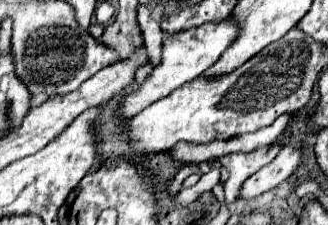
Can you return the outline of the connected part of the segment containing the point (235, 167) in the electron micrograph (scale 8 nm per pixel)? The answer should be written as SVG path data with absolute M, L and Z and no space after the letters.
M270 145L270 147L254 149L250 153L232 153L232 155L222 157L222 167L226 167L230 173L228 181L224 183L224 193L226 193L228 205L238 199L242 183L250 175L254 175L262 165L268 165L278 155L278 151L280 149L276 145Z

